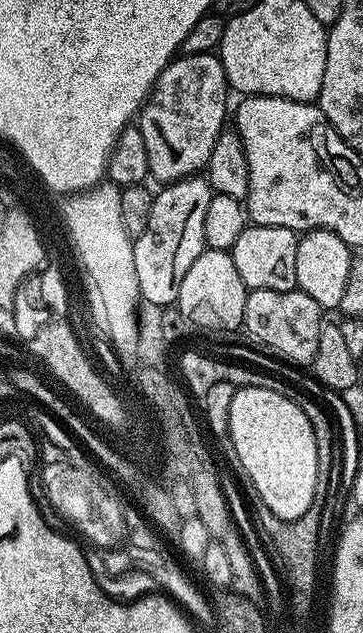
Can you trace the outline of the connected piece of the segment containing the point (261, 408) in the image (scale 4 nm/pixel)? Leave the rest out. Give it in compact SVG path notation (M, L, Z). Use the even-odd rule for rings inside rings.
M237 388L234 397L231 398L230 412L229 412L229 430L230 438L233 443L232 455L241 463L241 468L245 471L247 479L253 483L253 488L257 491L257 500L267 506L271 513L278 515L279 518L285 520L295 520L302 514L306 513L312 500L315 498L316 492L316 462L313 461L313 436L309 436L309 424L305 424L305 416L301 416L301 412L297 412L297 408L293 408L293 404L289 404L292 397L287 397L281 400L283 394L277 394L270 388Z

